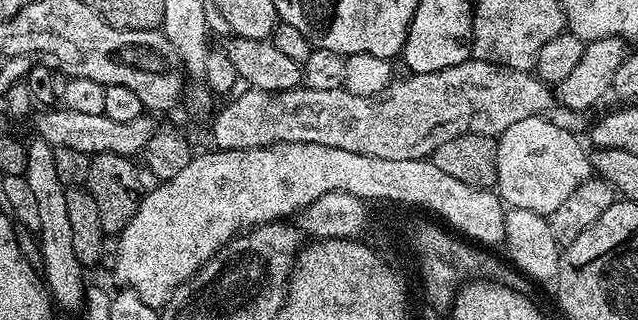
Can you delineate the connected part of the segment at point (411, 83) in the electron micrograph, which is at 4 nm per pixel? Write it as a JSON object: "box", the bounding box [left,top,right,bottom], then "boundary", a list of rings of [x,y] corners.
{"box":[209,58,587,160],"boundary":[[[472,58],[464,60],[459,66],[447,66],[447,70],[435,70],[435,74],[412,74],[406,75],[406,80],[400,78],[394,79],[392,84],[386,88],[381,95],[363,97],[360,94],[351,94],[346,88],[340,86],[331,90],[313,90],[304,86],[298,86],[291,89],[290,92],[264,92],[258,88],[249,88],[245,92],[238,91],[232,97],[233,101],[218,114],[213,120],[213,125],[210,126],[209,132],[213,135],[214,149],[220,150],[223,148],[262,148],[268,144],[294,144],[295,142],[303,142],[304,144],[316,144],[317,146],[335,146],[335,150],[351,150],[351,154],[367,154],[367,158],[391,158],[392,160],[424,160],[432,157],[434,150],[439,146],[443,146],[443,142],[451,142],[451,138],[462,136],[463,134],[483,134],[497,138],[501,132],[507,130],[509,126],[520,122],[525,118],[535,118],[536,116],[545,117],[555,124],[562,127],[571,133],[580,133],[580,128],[586,127],[587,119],[584,112],[572,112],[569,108],[564,108],[557,103],[555,92],[550,85],[545,81],[537,79],[532,71],[522,70],[519,68],[504,68],[498,64],[491,62],[483,62],[482,60],[474,60]]]}

